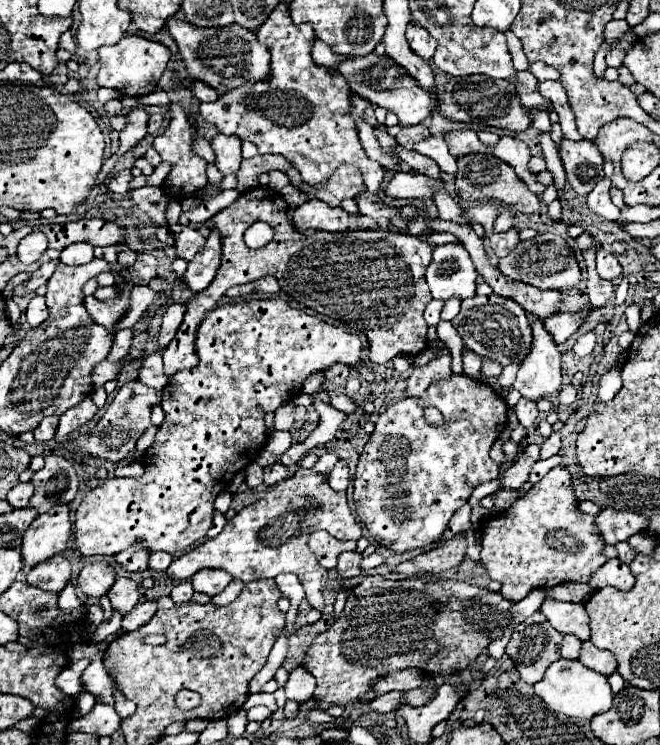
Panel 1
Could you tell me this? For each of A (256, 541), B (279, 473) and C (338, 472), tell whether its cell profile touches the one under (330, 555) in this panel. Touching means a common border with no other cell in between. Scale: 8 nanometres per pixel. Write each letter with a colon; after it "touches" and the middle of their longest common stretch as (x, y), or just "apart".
A: touches (331, 535)
B: apart
C: apart

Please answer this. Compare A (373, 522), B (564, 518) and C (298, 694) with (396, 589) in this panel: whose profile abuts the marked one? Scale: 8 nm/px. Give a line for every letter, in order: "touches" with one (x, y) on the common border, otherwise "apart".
A: apart
B: touches (506, 597)
C: touches (314, 679)

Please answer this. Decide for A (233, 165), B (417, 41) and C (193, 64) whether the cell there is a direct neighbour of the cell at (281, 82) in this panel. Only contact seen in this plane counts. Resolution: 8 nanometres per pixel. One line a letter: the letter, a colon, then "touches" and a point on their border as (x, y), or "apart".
A: touches (231, 135)
B: apart
C: touches (257, 81)

